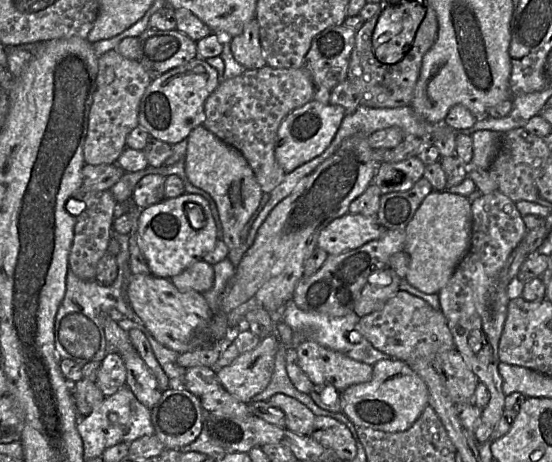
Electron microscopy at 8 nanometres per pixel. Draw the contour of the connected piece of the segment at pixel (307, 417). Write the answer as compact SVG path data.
M277 393L268 402L281 409L286 416L286 428L300 434L309 435L315 421L315 414L299 400Z

